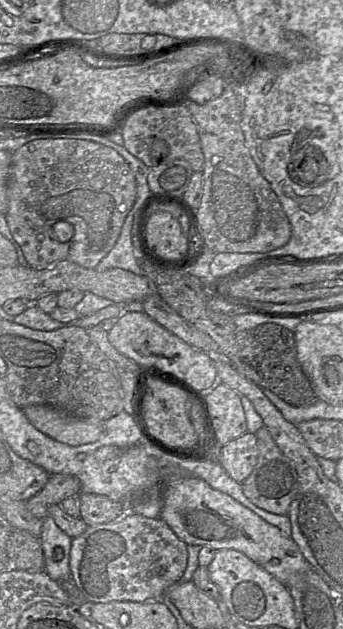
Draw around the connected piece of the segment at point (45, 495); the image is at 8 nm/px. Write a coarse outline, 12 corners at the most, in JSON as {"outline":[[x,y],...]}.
{"outline":[[52,474],[27,501],[39,519],[48,507],[81,492],[80,480]]}

